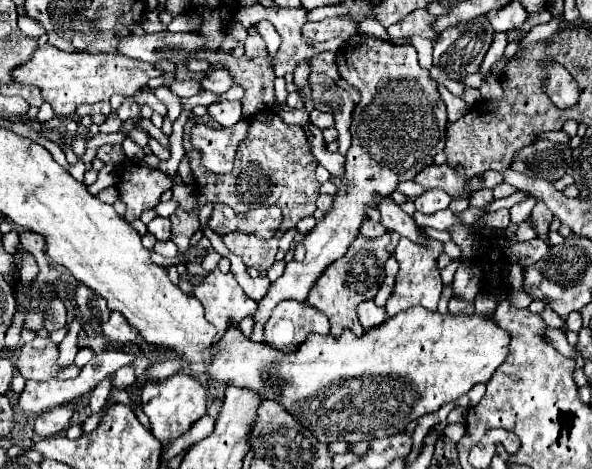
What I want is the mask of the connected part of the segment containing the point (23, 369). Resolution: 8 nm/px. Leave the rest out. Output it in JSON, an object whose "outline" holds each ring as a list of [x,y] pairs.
{"outline":[[[36,337],[20,347],[16,367],[26,379],[52,379],[62,367],[58,365],[58,345],[48,339]]]}

